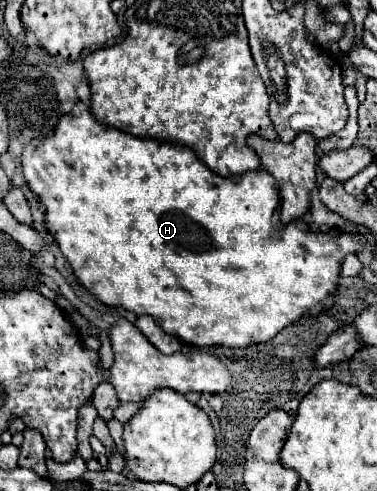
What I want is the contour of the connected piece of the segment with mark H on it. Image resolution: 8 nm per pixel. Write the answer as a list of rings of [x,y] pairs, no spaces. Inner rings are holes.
[[[77,101],[75,107],[57,121],[53,135],[47,135],[35,147],[31,145],[25,147],[21,155],[21,163],[23,163],[23,175],[29,189],[45,205],[45,221],[43,221],[45,229],[55,237],[61,253],[69,261],[79,283],[91,295],[95,295],[99,303],[107,307],[123,307],[127,311],[133,311],[135,315],[151,315],[165,333],[197,347],[211,347],[211,345],[247,347],[251,343],[269,341],[281,329],[285,329],[299,317],[321,313],[325,307],[333,305],[333,293],[337,291],[337,281],[339,281],[341,263],[345,255],[357,253],[361,249],[361,243],[353,241],[351,235],[343,237],[343,235],[331,235],[331,233],[315,233],[301,219],[289,225],[283,225],[279,221],[277,183],[267,171],[259,169],[259,171],[249,171],[249,173],[241,173],[233,177],[221,177],[213,173],[205,163],[201,163],[195,151],[187,145],[165,143],[165,141],[147,139],[147,137],[133,137],[131,133],[123,133],[119,129],[101,125],[93,117],[89,105],[85,105],[83,101]]]

